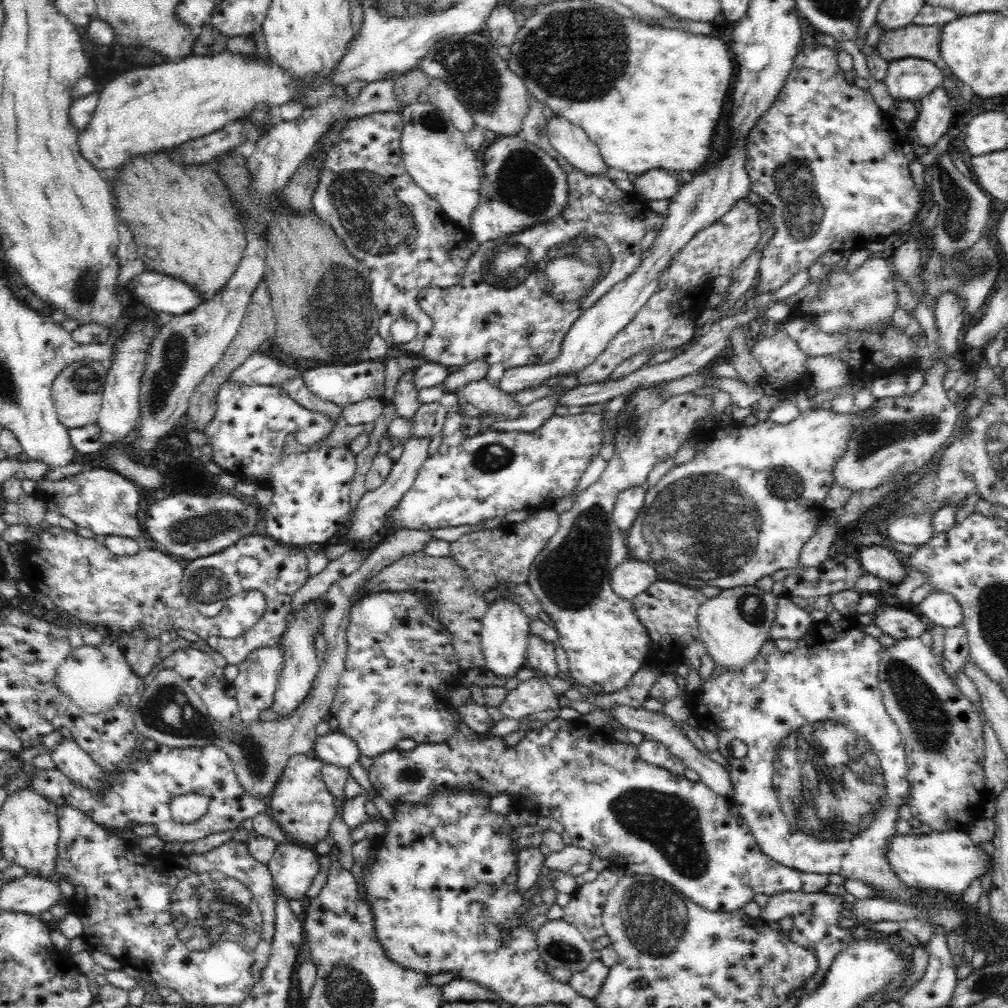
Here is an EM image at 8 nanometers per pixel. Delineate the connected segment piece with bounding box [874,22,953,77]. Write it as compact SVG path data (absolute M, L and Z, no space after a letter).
M912 22L899 29L885 30L874 49L886 62L901 58L920 58L933 62L945 77L952 77L952 71L940 57L940 28L941 25L918 26Z

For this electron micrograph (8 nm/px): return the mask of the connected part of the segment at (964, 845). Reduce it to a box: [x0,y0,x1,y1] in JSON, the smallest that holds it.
[884,831,987,898]

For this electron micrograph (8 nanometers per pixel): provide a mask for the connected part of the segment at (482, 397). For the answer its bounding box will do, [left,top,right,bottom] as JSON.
[462,379,522,422]

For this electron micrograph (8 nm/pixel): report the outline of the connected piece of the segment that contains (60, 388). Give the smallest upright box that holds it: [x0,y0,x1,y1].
[51,359,108,430]

